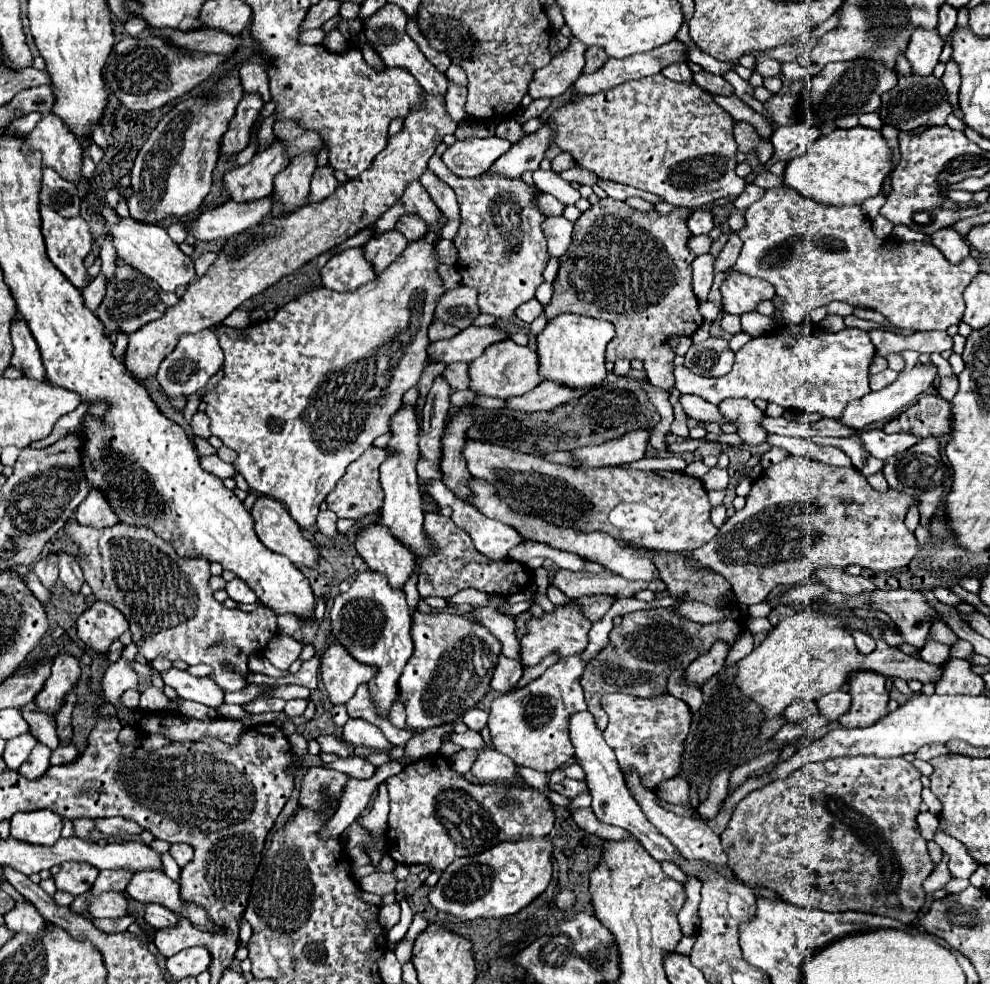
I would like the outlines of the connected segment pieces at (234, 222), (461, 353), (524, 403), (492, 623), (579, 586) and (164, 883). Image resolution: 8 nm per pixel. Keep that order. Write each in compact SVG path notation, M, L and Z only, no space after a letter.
M270 197L252 201L252 203L226 201L224 205L210 209L202 213L198 219L190 221L186 229L188 229L188 235L192 235L196 241L210 243L210 241L246 231L248 227L256 225L270 209L272 209Z
M468 327L460 331L456 337L446 341L434 341L428 345L428 361L430 363L468 363L484 353L490 343L502 341L508 335L496 327Z
M540 383L538 387L534 387L532 391L520 397L506 399L506 407L514 411L524 411L524 413L550 411L580 395L584 395L584 391L568 391L568 387L556 387L556 383Z
M474 607L470 611L472 619L480 625L484 625L500 643L502 643L502 653L510 659L516 659L518 663L522 663L520 655L522 655L522 645L518 641L516 635L516 623L512 617L500 613L494 607Z
M560 569L556 571L552 585L558 587L562 593L566 593L570 599L580 599L586 595L612 595L612 597L632 597L640 589L650 589L650 591L664 591L664 583L628 583L620 575L612 571L604 573L588 573L588 571L568 571Z
M148 871L148 873L132 875L132 879L126 885L126 893L134 901L140 901L140 903L154 901L154 903L168 907L174 913L188 915L188 919L192 919L192 923L196 923L198 927L212 927L212 923L208 923L206 919L208 915L204 915L200 907L192 907L190 903L184 903L180 899L180 885L172 881L170 877L166 877L166 873L162 871Z

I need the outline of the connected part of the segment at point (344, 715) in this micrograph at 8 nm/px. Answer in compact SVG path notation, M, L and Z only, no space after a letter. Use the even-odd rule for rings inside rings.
M345 704L334 706L331 715L337 727L343 727L349 719Z

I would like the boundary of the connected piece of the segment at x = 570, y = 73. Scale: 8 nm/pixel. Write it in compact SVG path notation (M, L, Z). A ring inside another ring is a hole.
M572 39L566 51L558 53L552 63L548 63L548 67L542 67L534 73L534 79L528 85L528 95L532 99L554 99L564 95L572 87L572 83L582 75L584 51L586 47L580 41Z

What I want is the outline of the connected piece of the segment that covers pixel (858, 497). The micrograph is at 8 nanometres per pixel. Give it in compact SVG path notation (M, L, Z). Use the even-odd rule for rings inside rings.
M788 455L752 481L746 507L726 519L718 535L690 555L706 569L720 573L732 585L736 601L750 607L762 603L776 585L792 585L794 581L812 577L822 565L848 567L856 563L872 571L894 571L908 565L916 555L916 537L904 525L912 503L916 503L916 499L898 495L898 491L892 489L884 495L874 491L866 477L854 467L834 467L812 457Z

